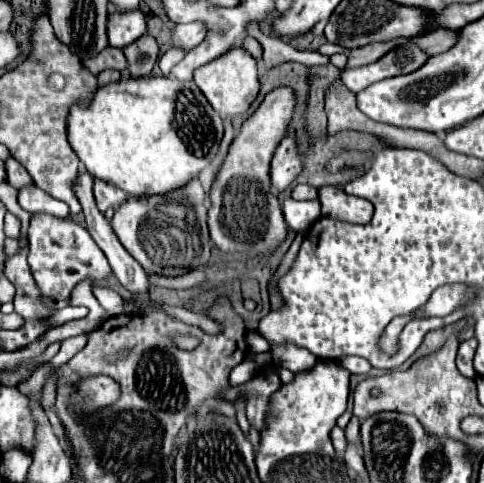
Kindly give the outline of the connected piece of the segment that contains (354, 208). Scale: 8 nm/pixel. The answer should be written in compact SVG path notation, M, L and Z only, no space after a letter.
M321 186L319 188L321 214L343 218L355 224L367 224L373 216L373 206L357 196L347 196L341 188Z

